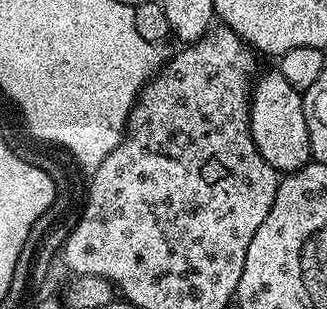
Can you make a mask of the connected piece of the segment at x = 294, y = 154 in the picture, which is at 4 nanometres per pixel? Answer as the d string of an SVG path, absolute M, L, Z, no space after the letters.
M277 68L256 77L251 92L251 135L257 144L257 152L261 152L261 156L265 156L267 163L277 172L288 175L311 161L302 93L293 88L293 84L289 84Z

